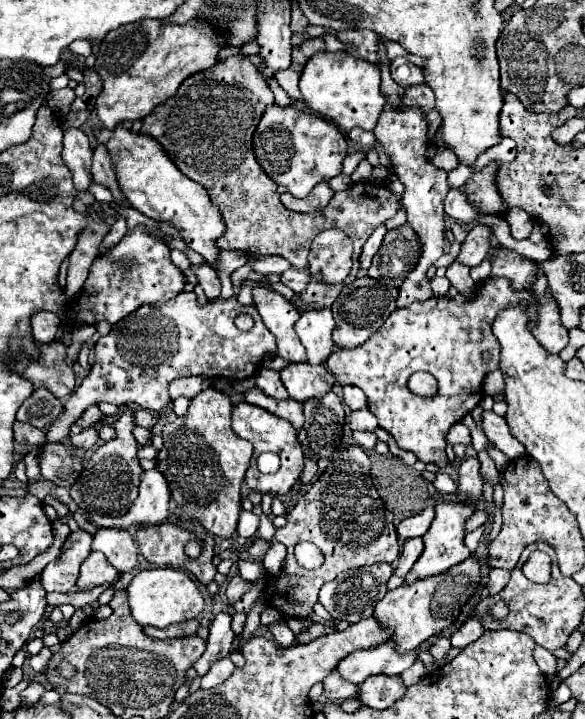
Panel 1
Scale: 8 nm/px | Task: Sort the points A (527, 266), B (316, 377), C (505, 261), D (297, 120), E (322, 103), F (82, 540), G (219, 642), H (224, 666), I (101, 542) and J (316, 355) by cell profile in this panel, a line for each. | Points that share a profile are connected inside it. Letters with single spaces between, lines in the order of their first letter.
A C
B
D
E
F
G
H
I
J

